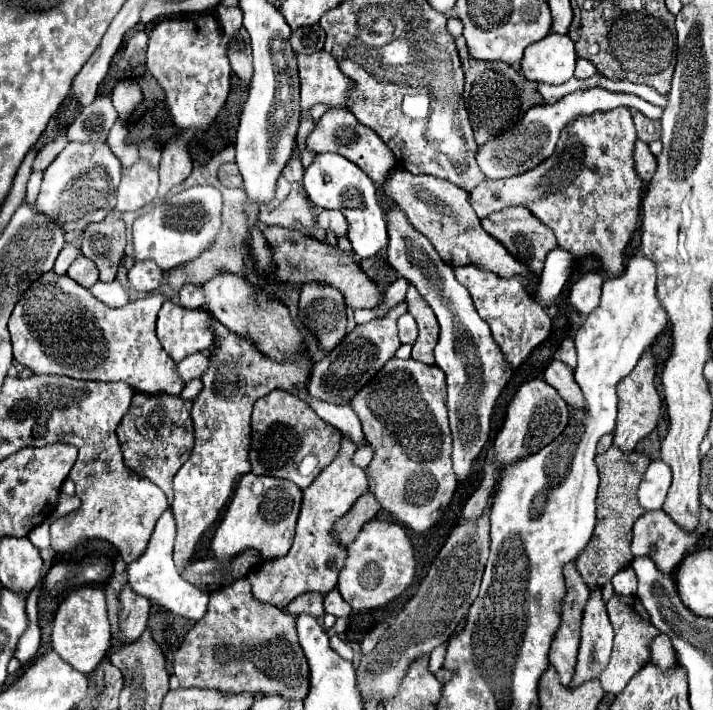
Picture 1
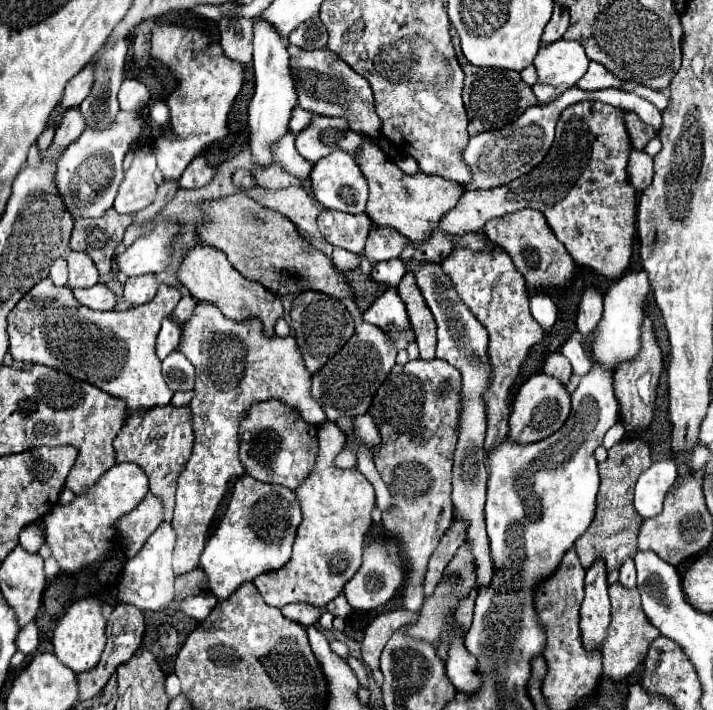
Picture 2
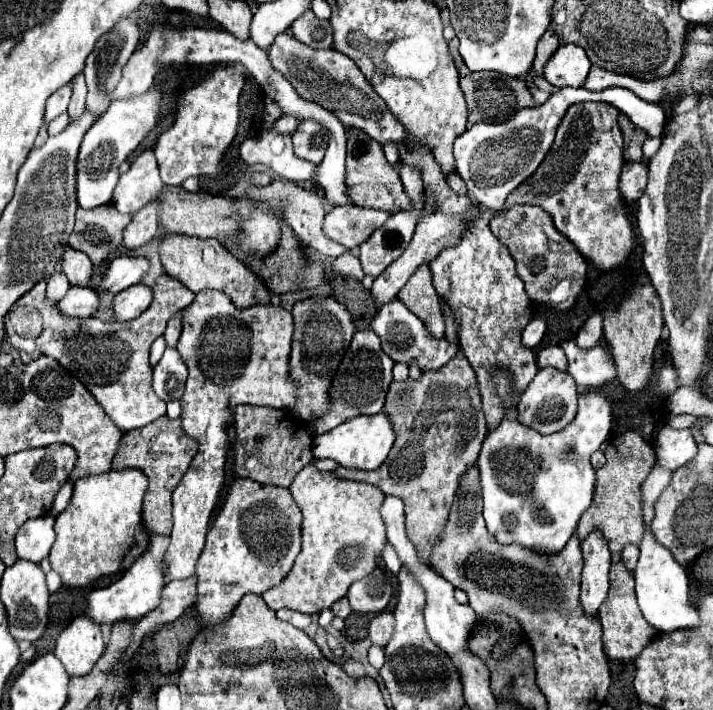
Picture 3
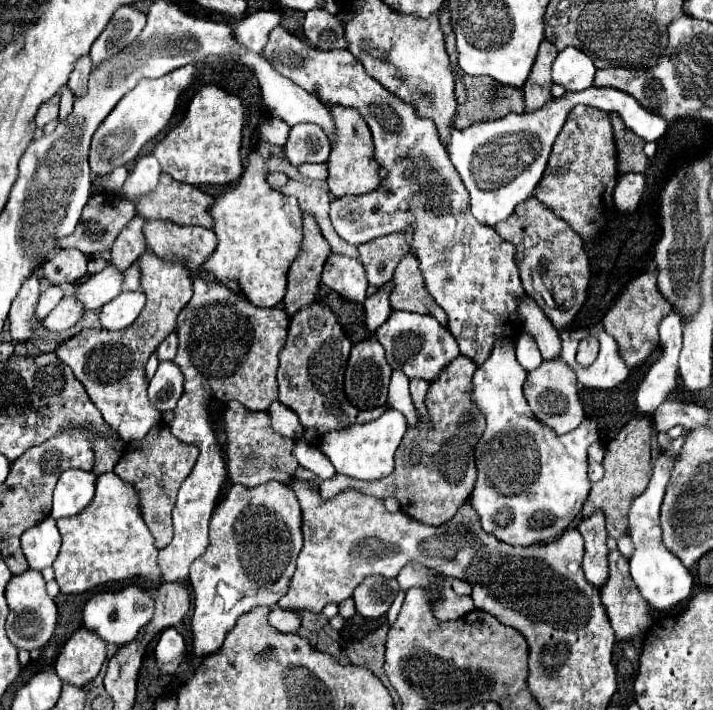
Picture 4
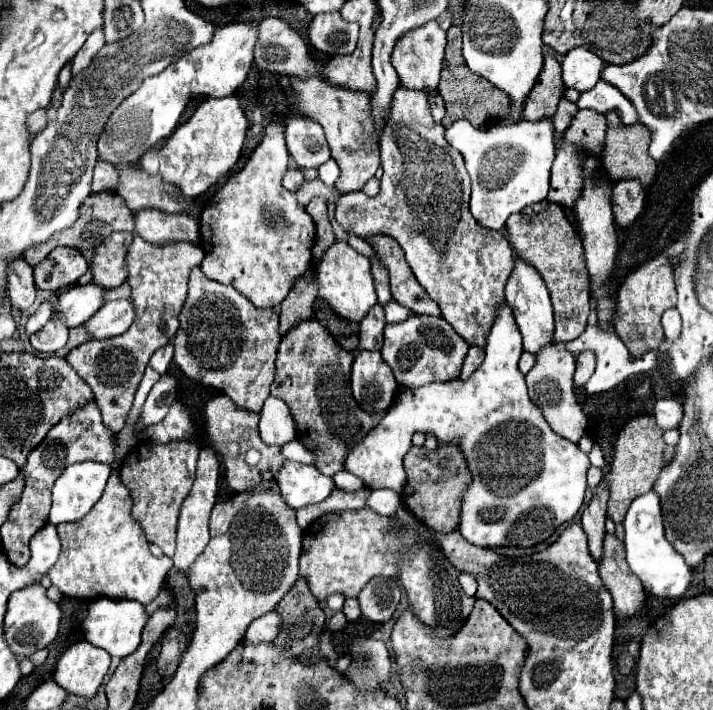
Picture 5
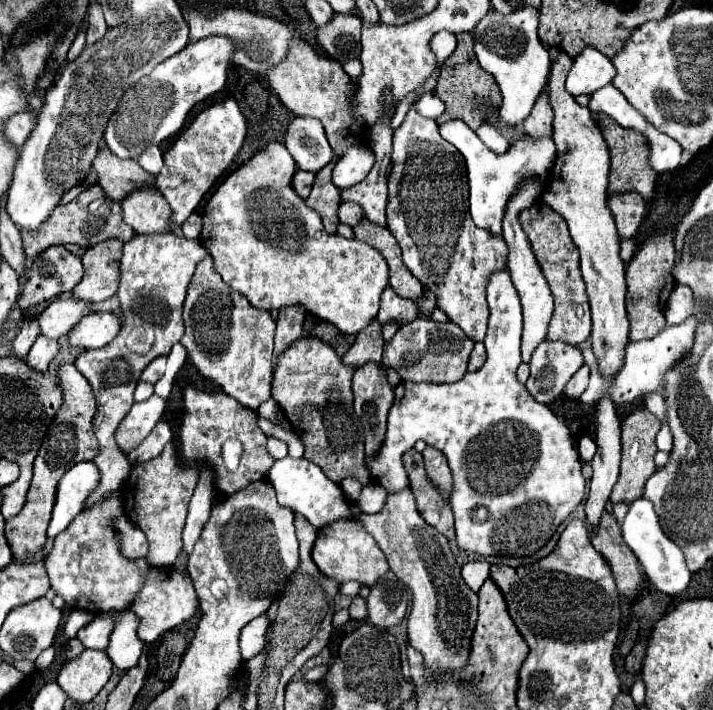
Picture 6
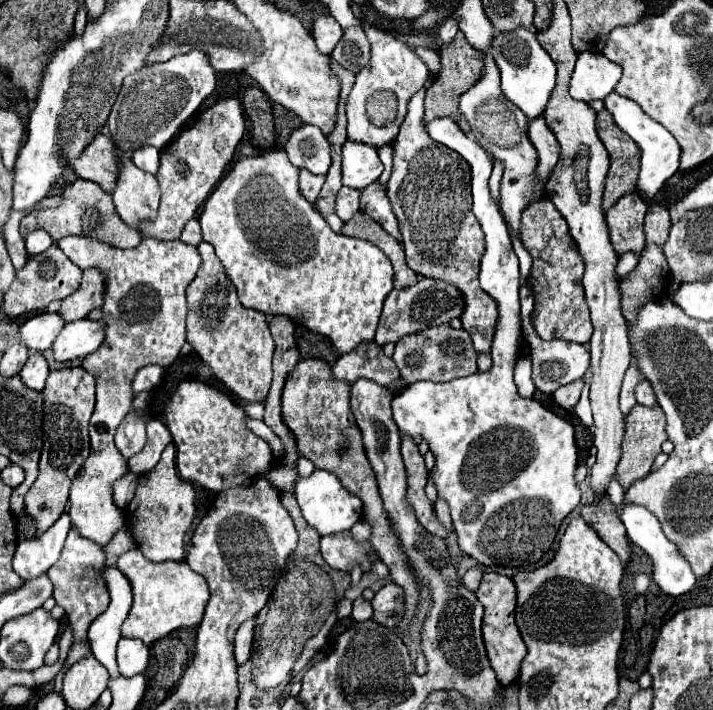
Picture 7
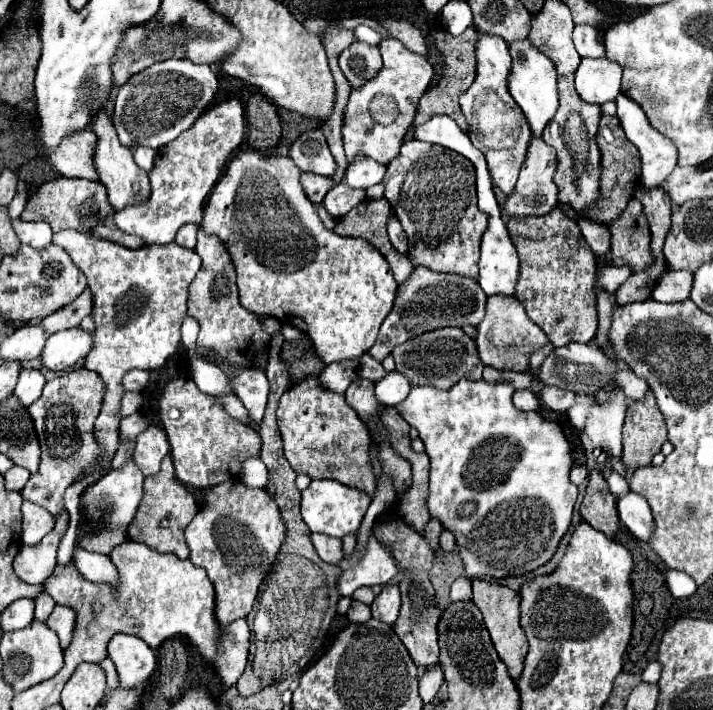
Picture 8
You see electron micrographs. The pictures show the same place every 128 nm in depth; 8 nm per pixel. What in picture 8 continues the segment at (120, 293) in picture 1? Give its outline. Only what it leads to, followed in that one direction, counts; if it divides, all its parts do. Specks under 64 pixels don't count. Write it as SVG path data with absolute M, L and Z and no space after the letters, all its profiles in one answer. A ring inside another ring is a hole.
M24 368L20 372L20 378L18 378L18 384L16 384L16 390L14 394L18 396L18 400L22 402L22 406L30 406L34 400L40 398L42 394L42 388L44 388L44 376L40 370L34 370L34 368Z

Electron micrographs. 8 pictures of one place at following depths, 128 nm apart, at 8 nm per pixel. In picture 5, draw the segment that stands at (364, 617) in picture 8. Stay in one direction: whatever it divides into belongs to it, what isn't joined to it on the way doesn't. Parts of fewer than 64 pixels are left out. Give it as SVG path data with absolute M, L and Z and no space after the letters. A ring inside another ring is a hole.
M346 598L342 612L346 614L346 618L348 618L348 620L356 620L356 618L360 616L360 606L358 606L358 600L356 600L356 598Z

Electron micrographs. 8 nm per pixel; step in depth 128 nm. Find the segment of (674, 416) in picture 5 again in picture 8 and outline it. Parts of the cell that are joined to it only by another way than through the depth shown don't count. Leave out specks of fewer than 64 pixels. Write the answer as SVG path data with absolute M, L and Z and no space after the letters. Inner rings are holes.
M568 344L562 348L554 348L552 356L548 356L542 366L540 374L536 374L544 386L556 386L572 390L574 394L594 394L598 388L606 386L610 380L616 380L616 386L624 390L630 400L640 400L648 392L648 382L638 378L630 368L622 366L616 358L606 358L606 354L596 344Z

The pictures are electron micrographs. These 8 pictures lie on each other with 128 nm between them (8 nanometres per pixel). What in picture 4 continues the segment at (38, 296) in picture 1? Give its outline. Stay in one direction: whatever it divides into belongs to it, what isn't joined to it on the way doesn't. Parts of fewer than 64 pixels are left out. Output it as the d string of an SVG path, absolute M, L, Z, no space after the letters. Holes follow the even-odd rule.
M144 252L138 258L142 268L142 290L146 294L146 306L132 326L112 332L84 328L76 336L56 346L56 356L64 360L74 376L84 384L90 400L102 412L104 420L120 434L124 442L142 440L152 426L162 422L160 410L148 402L148 380L144 364L158 344L176 328L178 312L192 298L192 282L188 282L186 268L180 262L164 262L152 252ZM30 276L28 282L22 286L20 294L14 298L8 320L10 320L10 334L14 342L28 342L36 336L36 324L42 320L36 318L36 302L40 296L40 278Z

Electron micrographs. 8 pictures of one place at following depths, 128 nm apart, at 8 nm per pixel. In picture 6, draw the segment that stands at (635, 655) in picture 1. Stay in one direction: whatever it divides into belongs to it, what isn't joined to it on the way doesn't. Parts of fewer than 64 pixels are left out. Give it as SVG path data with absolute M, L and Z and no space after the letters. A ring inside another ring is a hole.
M604 512L600 520L598 532L590 536L592 546L606 558L608 566L612 568L612 576L616 580L616 588L620 596L636 596L642 584L642 572L638 560L632 558L630 548L622 540L622 530L614 516Z

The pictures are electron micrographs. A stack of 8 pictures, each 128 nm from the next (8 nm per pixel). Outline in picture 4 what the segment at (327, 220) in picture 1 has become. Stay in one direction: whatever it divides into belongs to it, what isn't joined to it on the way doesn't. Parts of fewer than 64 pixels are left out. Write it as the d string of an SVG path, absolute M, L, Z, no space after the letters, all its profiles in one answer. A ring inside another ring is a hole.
M276 26L262 54L282 76L306 92L314 92L322 102L350 106L362 114L374 136L376 160L388 170L388 176L378 192L336 198L330 204L332 226L340 238L358 246L384 234L402 232L412 222L412 250L420 260L426 288L448 314L448 330L454 334L460 352L482 366L496 340L508 340L522 332L518 302L526 294L514 262L514 246L502 240L494 228L472 218L468 190L452 166L434 122L416 116L412 106L370 78L364 66L346 50L322 52Z

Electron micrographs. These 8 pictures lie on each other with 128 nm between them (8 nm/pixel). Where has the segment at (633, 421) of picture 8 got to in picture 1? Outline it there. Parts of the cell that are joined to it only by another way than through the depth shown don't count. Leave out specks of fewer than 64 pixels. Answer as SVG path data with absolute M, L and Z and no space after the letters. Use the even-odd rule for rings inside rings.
M610 446L604 454L596 456L596 466L600 472L600 486L598 486L598 498L596 498L596 528L590 544L586 550L576 558L576 568L582 574L584 582L590 590L596 590L604 586L616 572L630 566L632 552L630 552L630 540L632 540L632 526L634 522L646 512L640 502L636 502L636 486L640 486L640 478L644 476L644 470L648 468L648 456L644 454L624 454L616 446Z

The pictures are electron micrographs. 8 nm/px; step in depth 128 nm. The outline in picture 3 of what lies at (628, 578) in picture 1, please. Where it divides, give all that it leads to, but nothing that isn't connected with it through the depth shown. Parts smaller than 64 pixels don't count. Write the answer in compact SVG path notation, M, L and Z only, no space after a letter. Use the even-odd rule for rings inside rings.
M628 546L622 550L622 562L628 568L628 572L632 574L636 568L636 560L638 560L638 548L636 546Z

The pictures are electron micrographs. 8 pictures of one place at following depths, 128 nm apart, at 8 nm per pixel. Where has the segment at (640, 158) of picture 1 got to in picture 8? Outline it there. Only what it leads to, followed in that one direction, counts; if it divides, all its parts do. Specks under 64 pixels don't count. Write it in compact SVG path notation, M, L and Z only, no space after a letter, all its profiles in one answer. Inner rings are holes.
M636 198L628 202L620 218L608 224L608 230L612 236L610 252L614 266L628 264L632 272L640 272L652 262L648 222L642 204Z

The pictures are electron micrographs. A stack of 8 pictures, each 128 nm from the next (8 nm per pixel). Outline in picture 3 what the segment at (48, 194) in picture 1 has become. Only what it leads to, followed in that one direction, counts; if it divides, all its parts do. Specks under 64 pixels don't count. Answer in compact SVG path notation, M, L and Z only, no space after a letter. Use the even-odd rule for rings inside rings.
M150 88L148 94L142 94L132 100L114 100L104 116L100 116L84 134L80 152L76 158L76 196L78 206L84 210L94 210L96 206L108 204L112 198L112 186L118 182L118 166L136 150L136 146L146 138L154 128L160 110L160 92Z

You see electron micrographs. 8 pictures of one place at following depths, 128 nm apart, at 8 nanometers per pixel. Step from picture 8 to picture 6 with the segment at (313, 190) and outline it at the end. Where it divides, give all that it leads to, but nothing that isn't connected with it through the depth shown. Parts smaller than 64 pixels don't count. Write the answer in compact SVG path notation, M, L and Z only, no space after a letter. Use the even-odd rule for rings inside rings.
M296 170L294 178L292 178L292 188L296 190L296 194L298 194L298 196L302 196L302 198L308 198L308 194L310 194L310 186L312 186L312 180L314 180L314 176L316 176L316 174L312 174L312 172Z

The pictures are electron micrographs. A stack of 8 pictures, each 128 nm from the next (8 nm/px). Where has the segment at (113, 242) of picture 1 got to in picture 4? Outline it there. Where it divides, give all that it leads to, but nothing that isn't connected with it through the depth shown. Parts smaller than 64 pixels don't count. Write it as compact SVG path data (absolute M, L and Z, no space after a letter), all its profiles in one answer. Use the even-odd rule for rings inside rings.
M104 192L104 194L94 194L84 210L82 210L82 216L80 216L80 222L74 230L74 234L66 236L66 238L60 238L56 242L58 248L76 248L80 252L84 252L86 256L92 256L92 254L100 254L104 250L110 250L112 248L112 242L118 238L120 230L136 216L136 208L132 202L120 198L118 194L114 192Z

